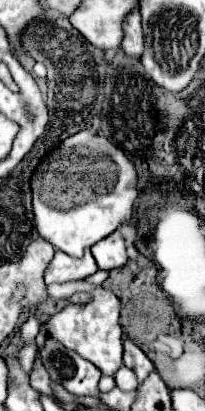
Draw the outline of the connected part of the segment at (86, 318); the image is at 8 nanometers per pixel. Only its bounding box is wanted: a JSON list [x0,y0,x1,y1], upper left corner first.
[40,287,122,375]

